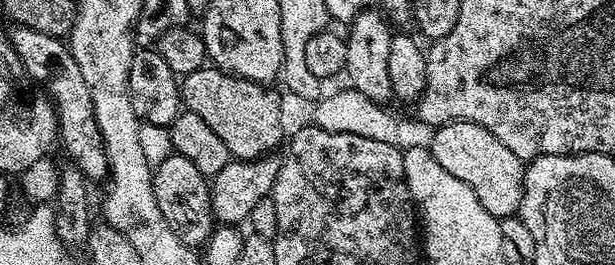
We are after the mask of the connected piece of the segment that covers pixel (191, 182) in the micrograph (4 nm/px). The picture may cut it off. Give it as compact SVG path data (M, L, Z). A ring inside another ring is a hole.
M176 154L169 156L153 170L153 193L155 202L159 202L159 210L163 210L163 218L171 230L175 230L177 237L184 244L190 246L204 245L213 233L215 221L211 194L209 193L210 181L199 170L195 170L192 162Z

